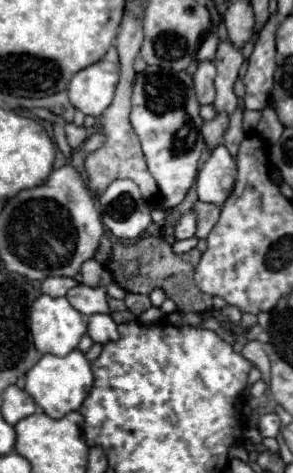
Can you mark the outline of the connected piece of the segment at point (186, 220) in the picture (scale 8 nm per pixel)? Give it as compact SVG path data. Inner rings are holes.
M191 209L185 215L181 215L181 219L179 219L177 227L175 227L175 237L177 239L193 237L195 229L197 229L197 213L195 213L195 209Z

